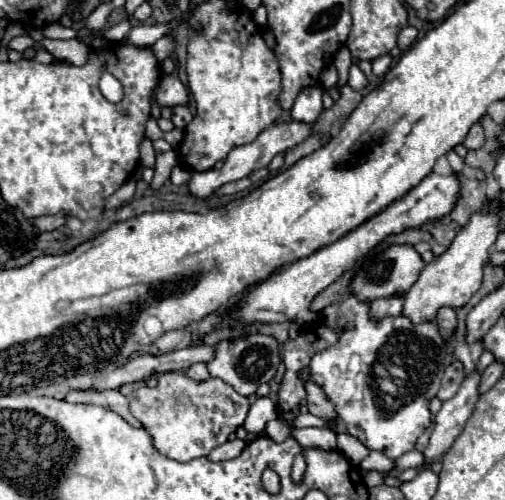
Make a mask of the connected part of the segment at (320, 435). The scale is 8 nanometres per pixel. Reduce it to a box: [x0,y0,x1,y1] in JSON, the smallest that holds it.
[292,427,338,451]

